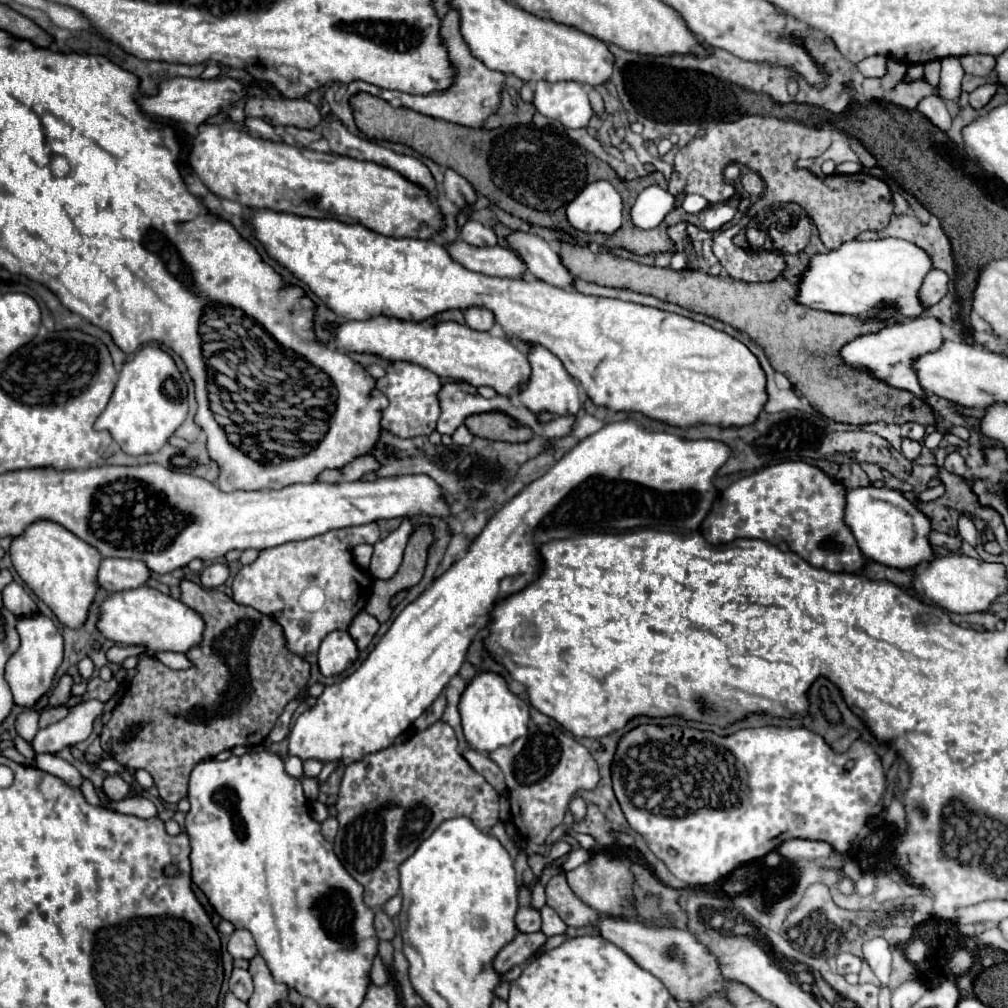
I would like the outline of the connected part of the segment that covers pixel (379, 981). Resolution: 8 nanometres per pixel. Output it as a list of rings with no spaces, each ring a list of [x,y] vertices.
[[[377,955],[375,957],[375,961],[373,961],[373,971],[371,971],[371,981],[375,983],[375,985],[387,985],[387,973],[385,973],[385,969],[383,969],[383,963],[381,963],[381,957]]]

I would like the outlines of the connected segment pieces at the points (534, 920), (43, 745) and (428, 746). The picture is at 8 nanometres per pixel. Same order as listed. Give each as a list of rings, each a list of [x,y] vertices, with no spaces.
[[[523,887],[519,891],[519,911],[517,911],[517,917],[515,917],[515,925],[521,933],[535,933],[535,931],[541,929],[539,911],[531,909],[529,899],[531,899],[531,893],[529,893],[527,887]]]
[[[97,699],[79,701],[69,707],[69,715],[45,729],[39,729],[33,749],[37,753],[59,753],[65,747],[73,747],[85,741],[93,731],[93,721],[107,709],[115,707],[115,699],[101,703]]]
[[[437,721],[405,743],[391,745],[357,763],[351,763],[345,769],[335,807],[339,821],[339,831],[333,841],[335,855],[347,873],[365,887],[367,905],[381,907],[399,893],[399,861],[405,861],[411,853],[415,853],[415,845],[419,845],[423,837],[429,837],[435,831],[435,825],[445,819],[465,815],[471,817],[479,829],[489,831],[499,819],[499,793],[457,751],[457,737],[451,725]]]

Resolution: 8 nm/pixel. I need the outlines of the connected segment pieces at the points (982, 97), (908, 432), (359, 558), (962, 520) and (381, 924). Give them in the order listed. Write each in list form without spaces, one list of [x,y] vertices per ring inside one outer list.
[[[985,83],[985,85],[977,87],[977,89],[971,91],[971,95],[969,95],[969,105],[975,107],[975,109],[981,109],[983,105],[989,103],[989,99],[995,95],[995,91],[997,91],[997,87],[991,85],[991,83]]]
[[[905,423],[905,425],[901,425],[901,437],[921,441],[925,437],[925,427],[919,423]]]
[[[367,543],[357,545],[357,547],[353,549],[353,555],[355,555],[355,561],[357,561],[357,563],[369,563],[369,559],[371,559],[371,555],[373,555],[373,545],[367,545]]]
[[[964,514],[960,515],[957,532],[963,541],[968,542],[973,547],[976,546],[977,529],[973,521]]]
[[[383,911],[375,913],[375,931],[377,931],[377,937],[385,941],[391,941],[395,937],[395,925]]]

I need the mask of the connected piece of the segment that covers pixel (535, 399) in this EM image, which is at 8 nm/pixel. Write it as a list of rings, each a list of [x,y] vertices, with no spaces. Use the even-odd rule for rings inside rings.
[[[525,343],[525,353],[529,359],[529,365],[531,365],[531,375],[519,389],[519,395],[517,395],[519,401],[533,413],[551,411],[555,415],[575,415],[581,409],[579,387],[571,379],[571,375],[567,373],[567,369],[559,361],[559,357],[555,357],[549,349],[545,349],[543,345],[537,345],[537,343]]]

